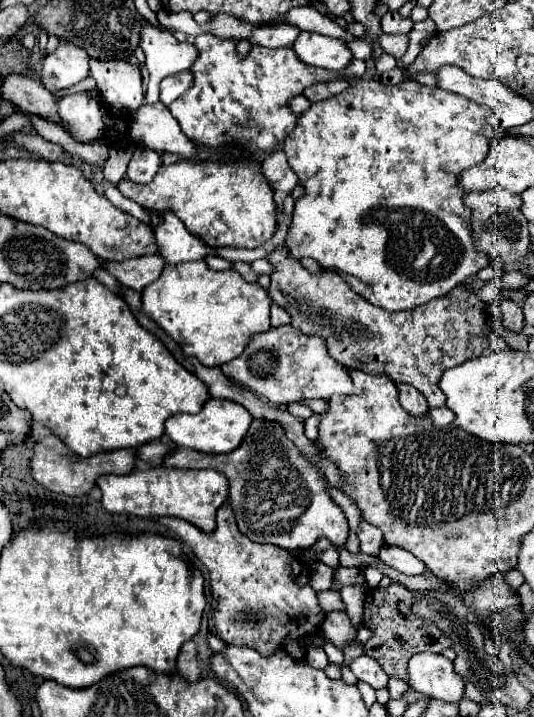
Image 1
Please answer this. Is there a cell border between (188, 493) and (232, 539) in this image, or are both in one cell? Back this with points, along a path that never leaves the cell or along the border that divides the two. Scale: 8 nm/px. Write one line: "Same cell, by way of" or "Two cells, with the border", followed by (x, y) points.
Two cells, with the border (173, 517), (188, 521), (188, 523), (197, 527), (200, 531), (204, 531), (204, 533), (213, 533), (216, 530), (218, 509), (228, 501)

